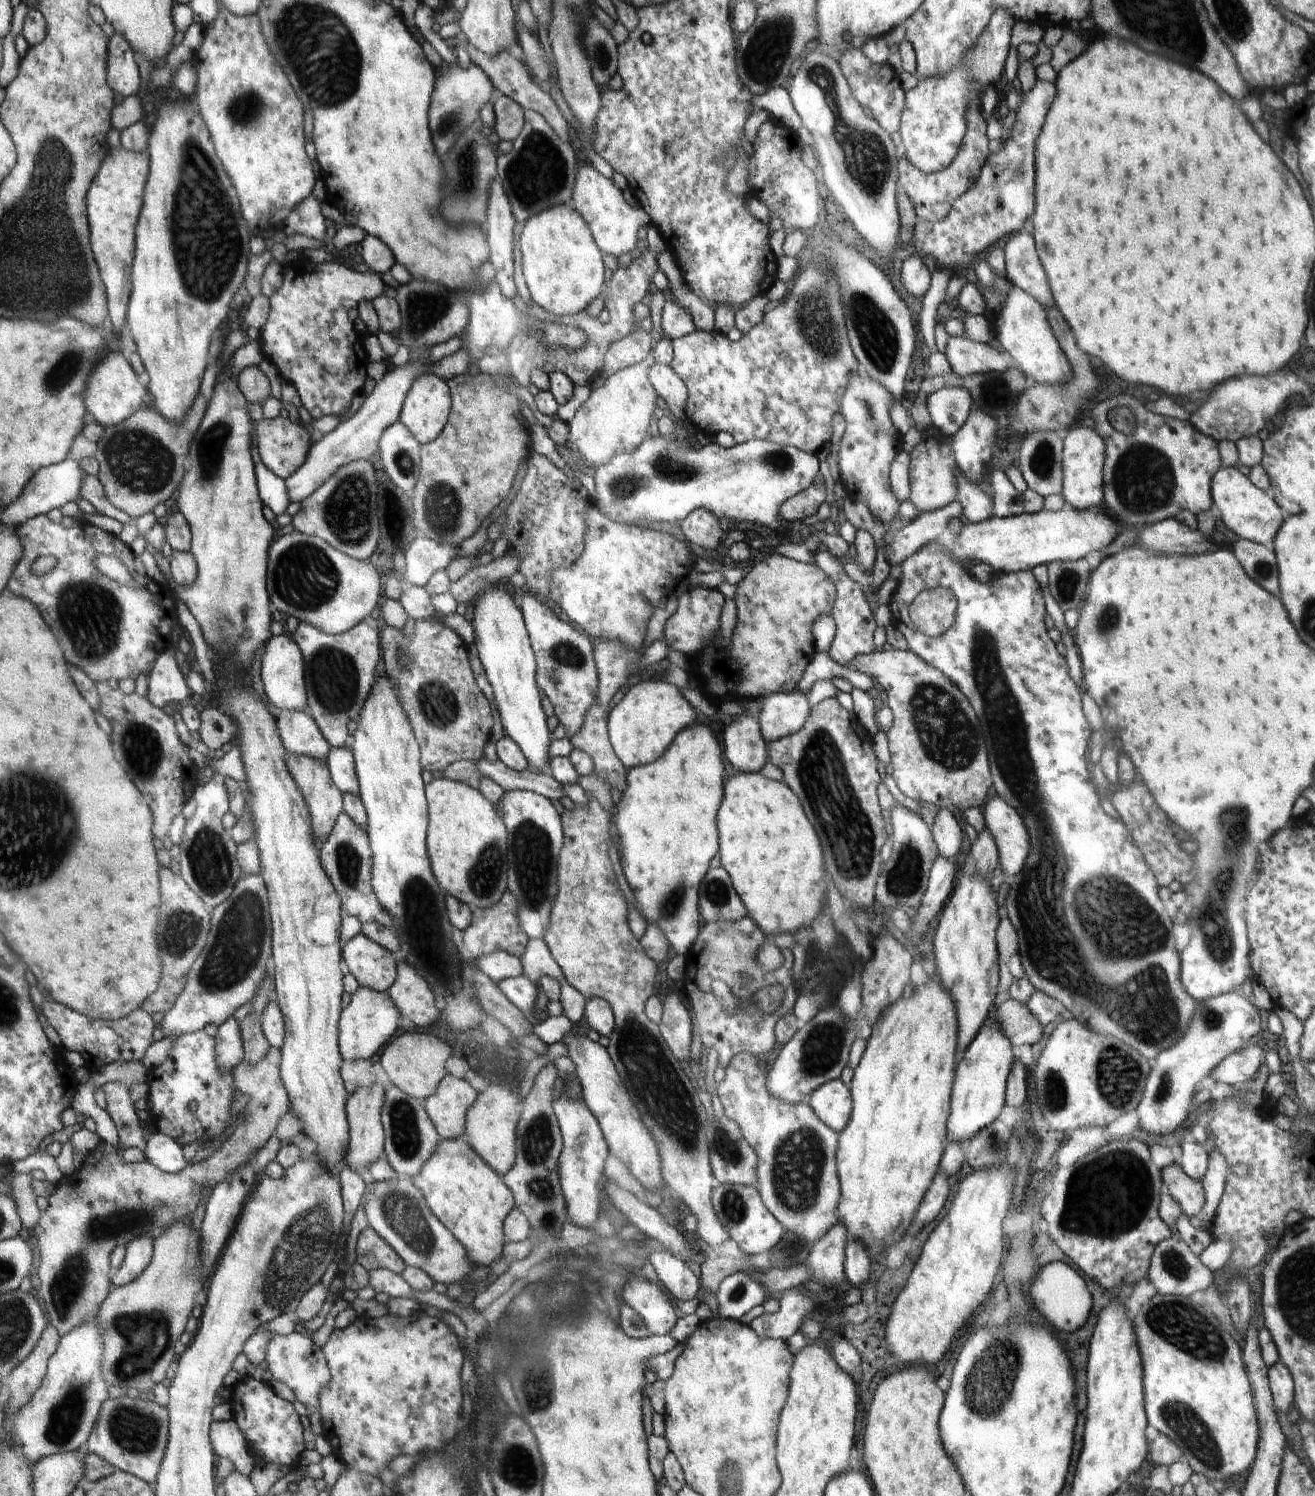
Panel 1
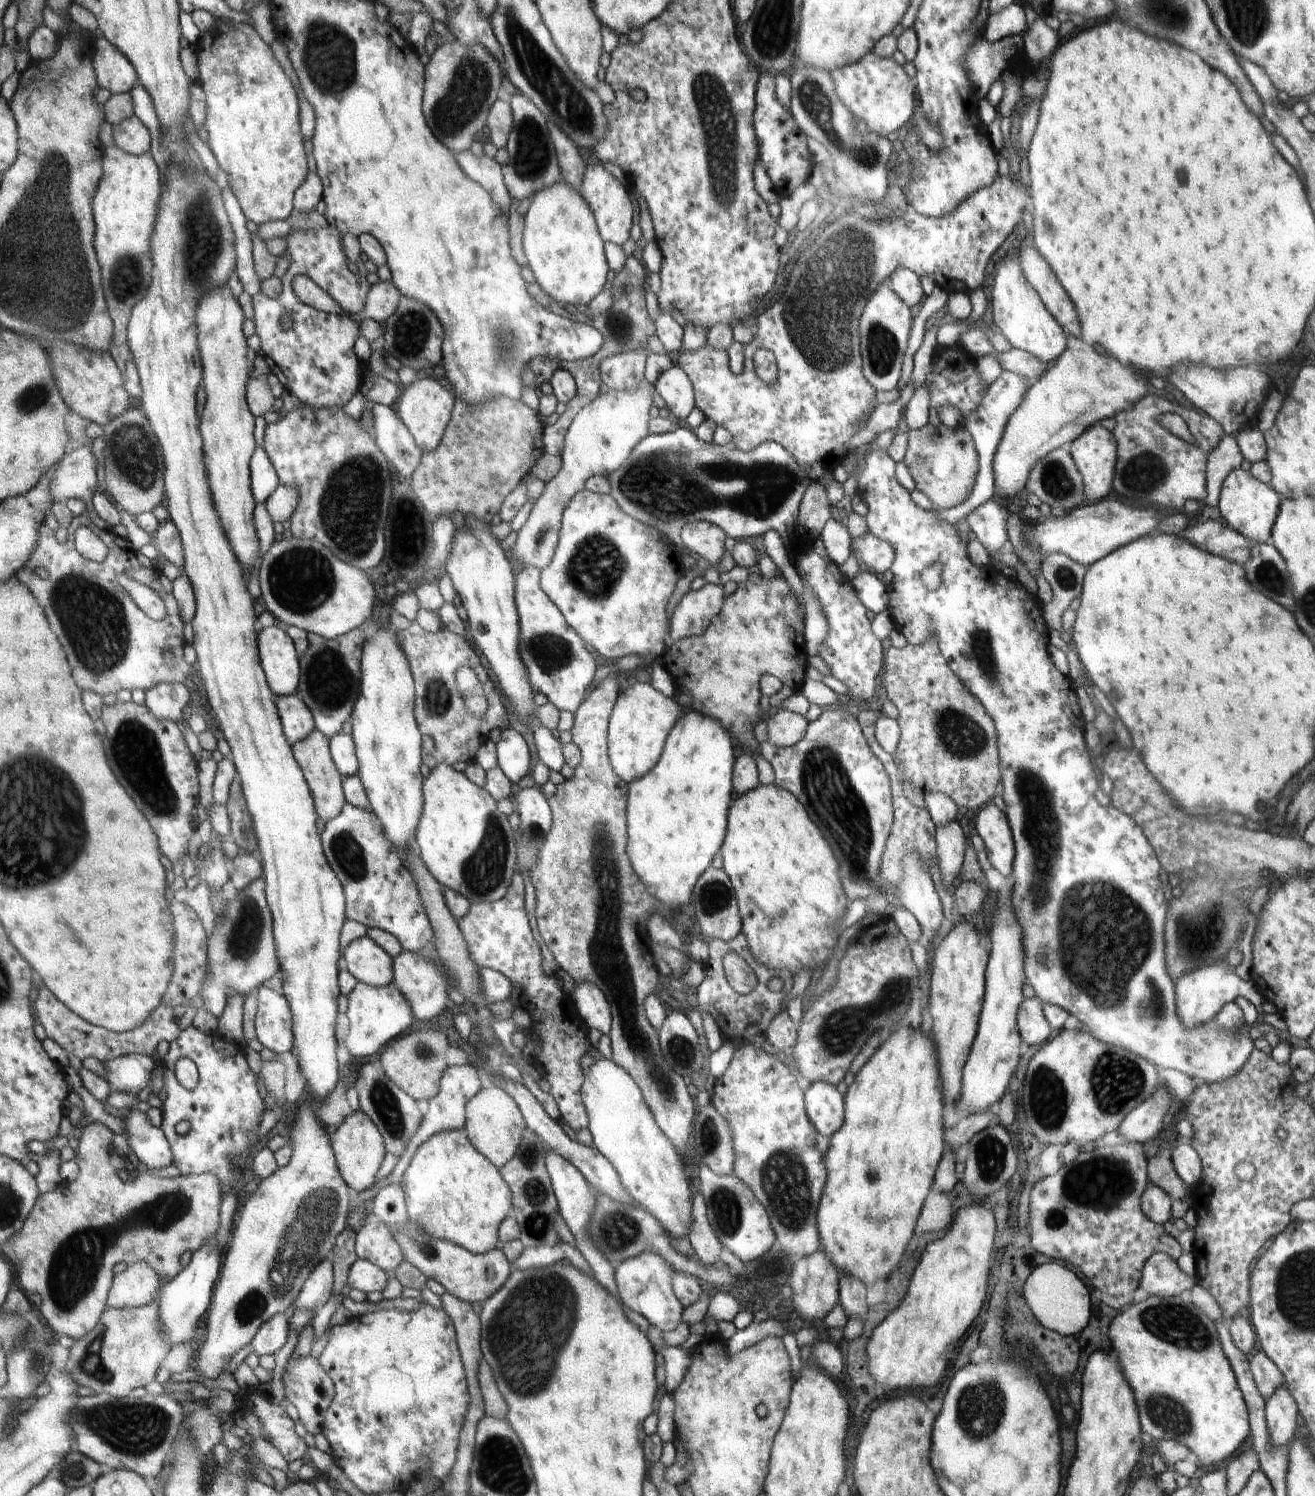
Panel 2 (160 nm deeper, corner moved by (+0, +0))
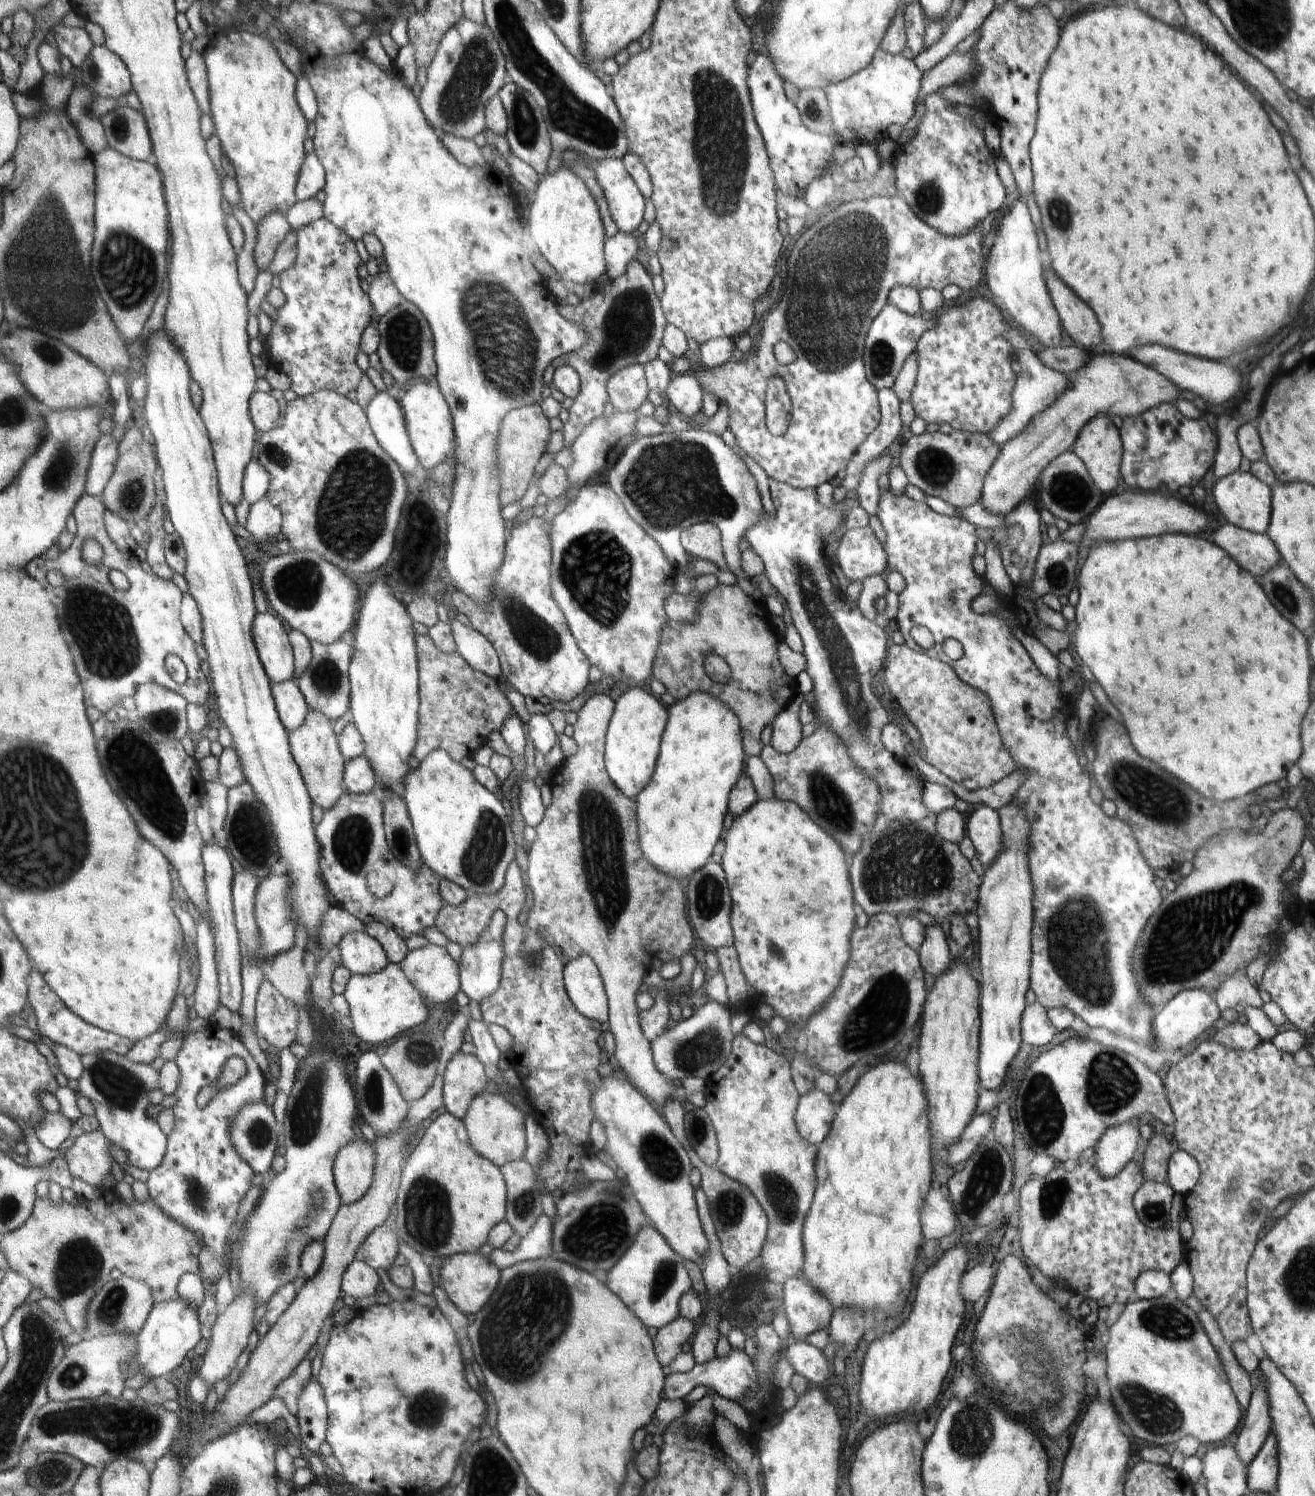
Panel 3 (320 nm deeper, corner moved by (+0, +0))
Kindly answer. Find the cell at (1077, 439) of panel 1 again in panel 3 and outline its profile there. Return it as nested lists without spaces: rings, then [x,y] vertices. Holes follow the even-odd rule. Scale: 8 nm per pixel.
[[[1100,414],[1081,431],[1072,448],[1102,492],[1114,492],[1121,477],[1123,456],[1119,430],[1104,414]]]

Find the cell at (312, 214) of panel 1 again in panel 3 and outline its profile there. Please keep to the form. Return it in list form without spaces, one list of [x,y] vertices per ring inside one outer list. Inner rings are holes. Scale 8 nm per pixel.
[[[315,152],[306,154],[306,160],[302,162],[301,174],[296,187],[298,202],[317,196],[325,186],[325,170],[320,158]]]

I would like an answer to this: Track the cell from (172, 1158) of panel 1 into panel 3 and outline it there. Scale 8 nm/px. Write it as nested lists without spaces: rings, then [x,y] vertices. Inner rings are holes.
[[[96,1052],[82,1056],[86,1072],[79,1080],[80,1094],[89,1098],[97,1111],[97,1118],[101,1123],[101,1130],[108,1136],[111,1145],[129,1156],[129,1162],[134,1166],[155,1172],[164,1164],[169,1153],[169,1135],[162,1130],[158,1118],[150,1116],[150,1092],[154,1082],[160,1079],[152,1064],[134,1062],[130,1056],[122,1056],[116,1052]]]

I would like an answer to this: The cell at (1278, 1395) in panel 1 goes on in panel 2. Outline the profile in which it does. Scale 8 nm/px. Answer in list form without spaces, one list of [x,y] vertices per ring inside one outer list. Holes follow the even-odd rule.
[[[1285,1385],[1276,1389],[1275,1394],[1265,1402],[1265,1419],[1271,1447],[1277,1449],[1292,1442],[1296,1434],[1298,1413],[1296,1401]]]

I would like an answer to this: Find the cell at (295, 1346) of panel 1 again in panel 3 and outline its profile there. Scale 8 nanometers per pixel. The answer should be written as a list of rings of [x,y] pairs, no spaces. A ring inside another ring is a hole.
[[[316,1372],[308,1383],[303,1386],[301,1394],[298,1398],[298,1414],[296,1415],[298,1424],[300,1426],[300,1437],[302,1447],[306,1454],[319,1453],[320,1446],[325,1442],[327,1427],[328,1427],[328,1414],[327,1405],[324,1397],[324,1386],[318,1382]]]

